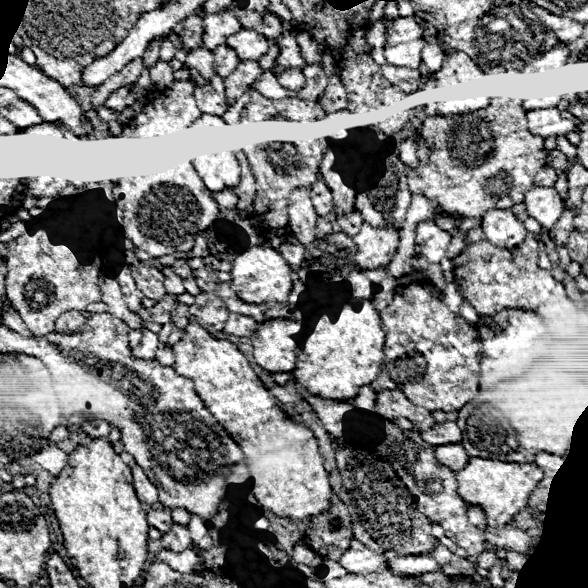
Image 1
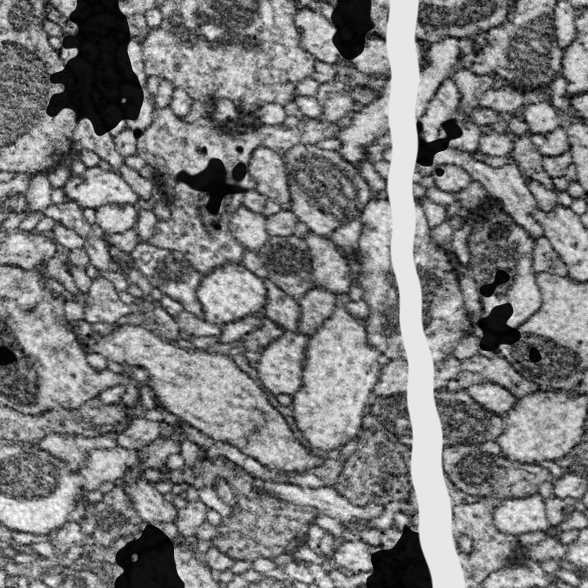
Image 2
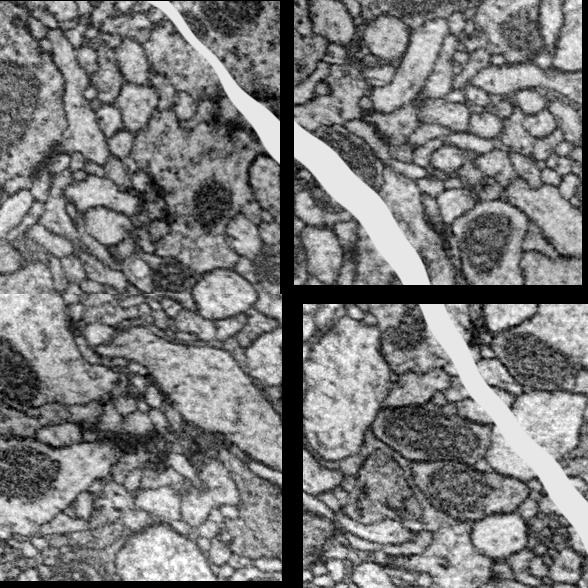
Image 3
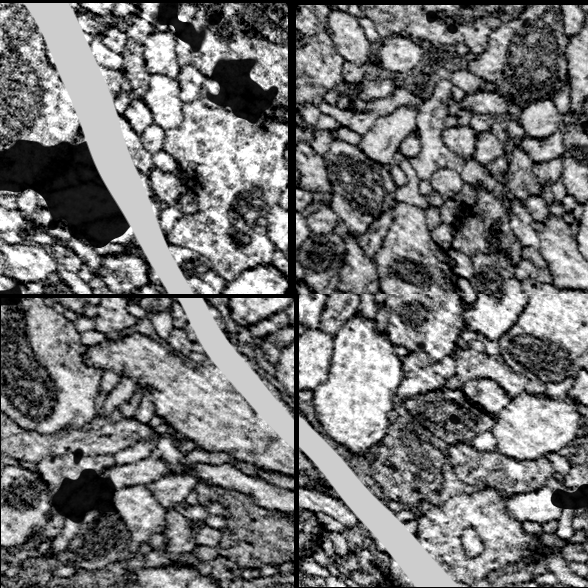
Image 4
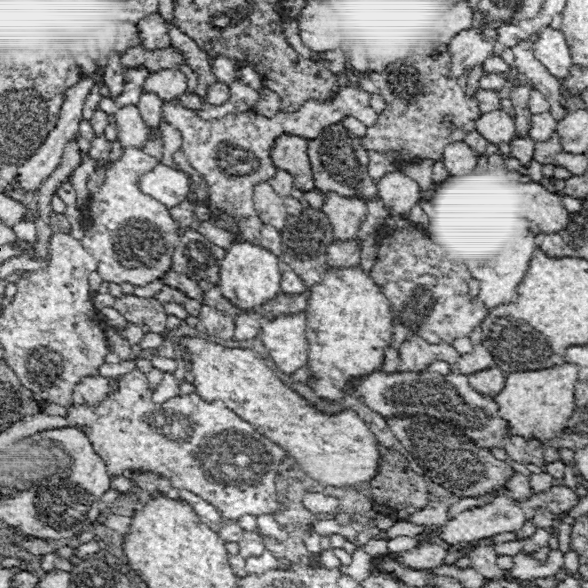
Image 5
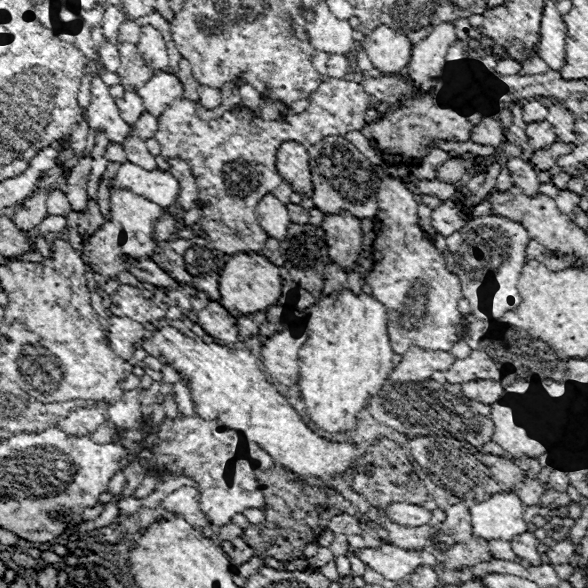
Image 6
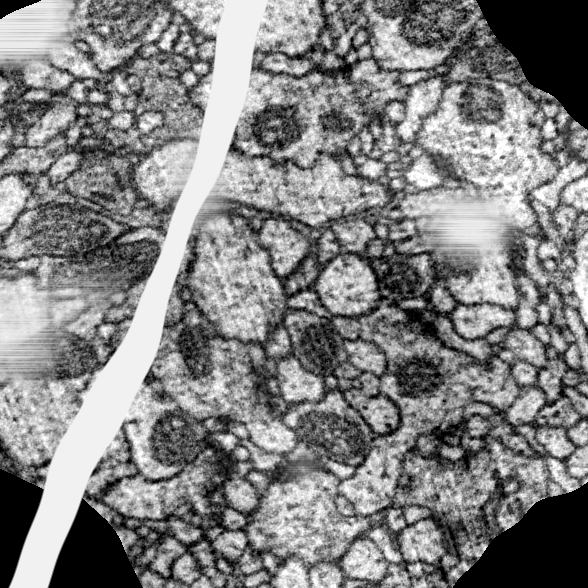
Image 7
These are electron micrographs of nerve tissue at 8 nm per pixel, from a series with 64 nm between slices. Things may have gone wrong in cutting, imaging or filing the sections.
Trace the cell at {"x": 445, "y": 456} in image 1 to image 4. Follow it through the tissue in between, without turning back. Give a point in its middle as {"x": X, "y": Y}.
{"x": 486, "y": 395}

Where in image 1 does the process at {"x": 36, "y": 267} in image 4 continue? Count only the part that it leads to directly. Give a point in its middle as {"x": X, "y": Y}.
{"x": 22, "y": 114}

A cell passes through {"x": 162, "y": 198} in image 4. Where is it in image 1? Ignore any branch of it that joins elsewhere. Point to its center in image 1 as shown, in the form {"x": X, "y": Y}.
{"x": 200, "y": 62}

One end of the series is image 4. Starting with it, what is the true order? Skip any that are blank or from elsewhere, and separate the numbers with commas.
4, 2, 3, 6, 7, 5, 1

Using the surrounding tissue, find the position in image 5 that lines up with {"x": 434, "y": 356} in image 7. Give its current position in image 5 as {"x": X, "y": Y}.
{"x": 213, "y": 177}

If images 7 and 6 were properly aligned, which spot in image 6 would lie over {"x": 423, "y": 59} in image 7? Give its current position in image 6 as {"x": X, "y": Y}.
{"x": 70, "y": 438}

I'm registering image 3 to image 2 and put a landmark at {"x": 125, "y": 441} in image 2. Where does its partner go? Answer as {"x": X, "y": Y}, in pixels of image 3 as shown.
{"x": 121, "y": 438}

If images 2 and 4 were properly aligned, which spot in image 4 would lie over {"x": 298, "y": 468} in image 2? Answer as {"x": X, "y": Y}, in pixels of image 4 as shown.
{"x": 307, "y": 471}

